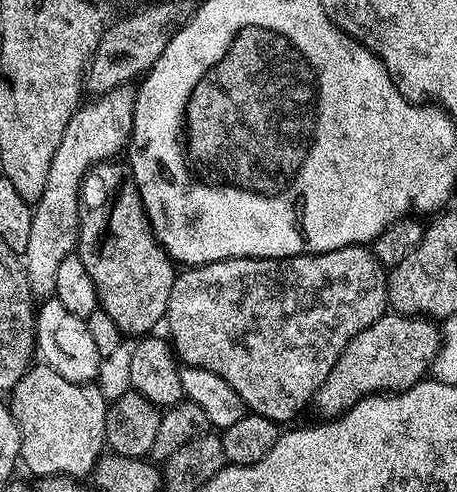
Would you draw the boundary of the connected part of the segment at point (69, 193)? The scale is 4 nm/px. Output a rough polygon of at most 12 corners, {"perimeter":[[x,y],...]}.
{"perimeter":[[133,89],[70,118],[22,254],[33,297],[75,253],[80,183],[132,137]]}

